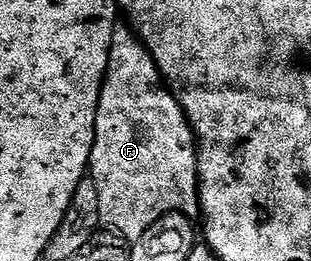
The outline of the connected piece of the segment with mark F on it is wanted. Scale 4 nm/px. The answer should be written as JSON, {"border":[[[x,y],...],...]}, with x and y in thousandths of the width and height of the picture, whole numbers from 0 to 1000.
{"border":[[[376,92],[322,352],[289,621],[289,686],[315,716],[325,866],[431,931],[540,816],[640,835],[633,552],[592,418],[521,307],[463,161],[408,92]]]}

